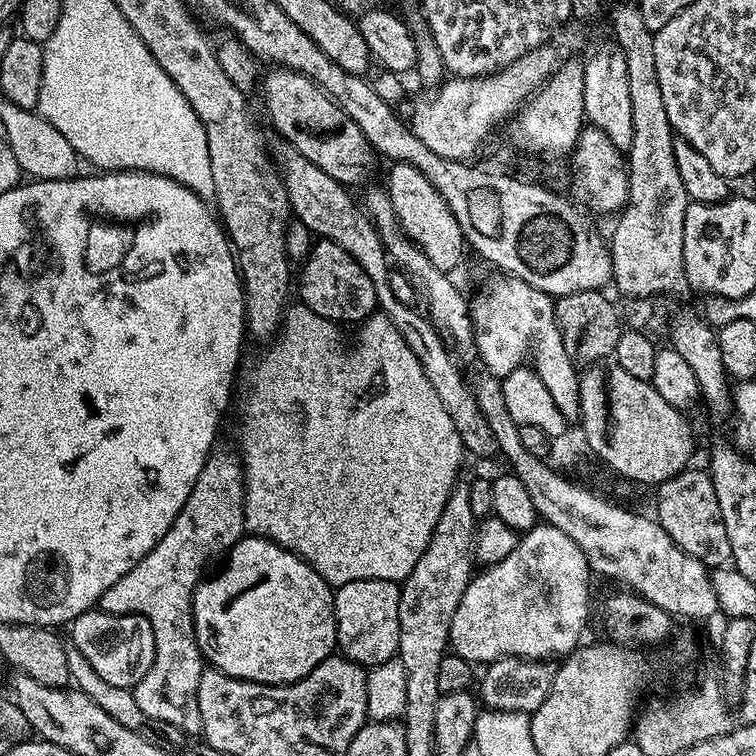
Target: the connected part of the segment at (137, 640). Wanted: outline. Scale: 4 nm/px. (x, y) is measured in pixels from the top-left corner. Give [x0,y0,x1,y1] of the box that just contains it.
[70,610,154,689]

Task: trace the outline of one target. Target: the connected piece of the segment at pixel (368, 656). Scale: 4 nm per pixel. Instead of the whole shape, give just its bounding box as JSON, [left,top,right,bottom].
[335,578,401,666]

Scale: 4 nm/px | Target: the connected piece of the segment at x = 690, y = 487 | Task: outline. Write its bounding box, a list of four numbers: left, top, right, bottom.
[655,471,734,566]

